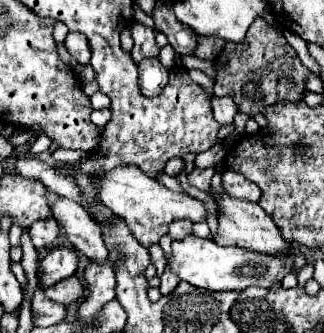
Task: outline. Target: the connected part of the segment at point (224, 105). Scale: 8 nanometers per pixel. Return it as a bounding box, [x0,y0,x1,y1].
[212,96,238,124]

